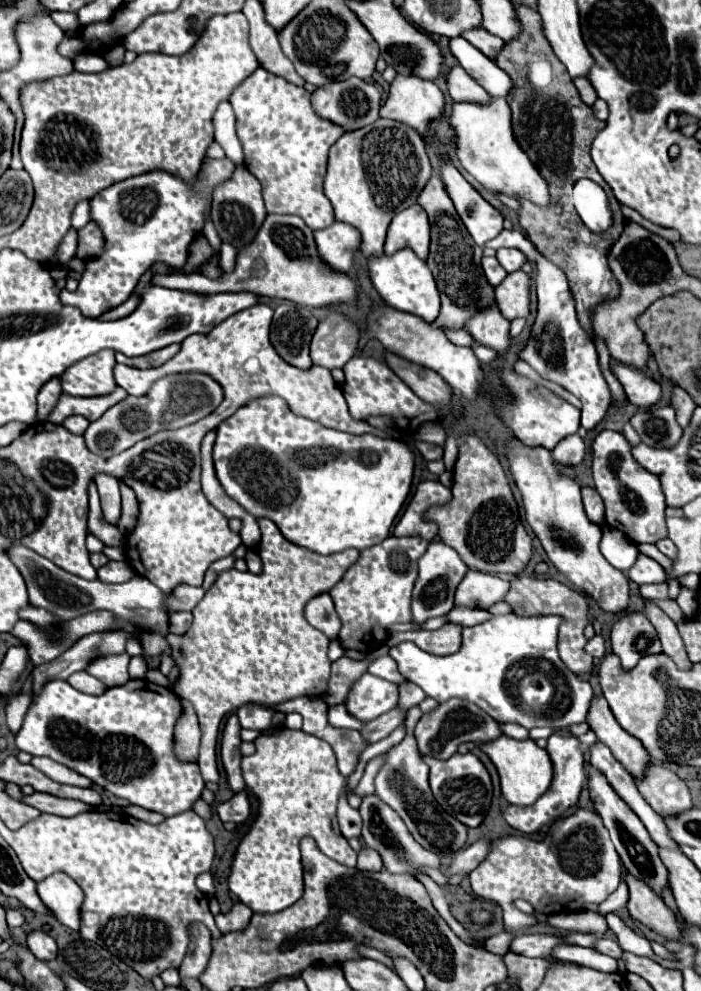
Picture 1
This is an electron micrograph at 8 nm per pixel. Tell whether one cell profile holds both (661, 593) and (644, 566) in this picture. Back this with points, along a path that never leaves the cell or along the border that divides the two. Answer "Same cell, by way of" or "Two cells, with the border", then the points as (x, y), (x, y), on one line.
Two cells, with the border (639, 587), (646, 584), (666, 582)

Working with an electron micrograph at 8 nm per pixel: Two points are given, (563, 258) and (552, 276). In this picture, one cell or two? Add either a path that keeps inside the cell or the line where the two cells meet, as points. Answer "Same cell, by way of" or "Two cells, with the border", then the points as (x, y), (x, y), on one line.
Two cells, with the border (519, 228), (526, 234), (526, 238), (529, 238), (529, 241), (549, 261), (552, 261), (559, 269), (565, 272), (576, 303), (576, 314), (580, 324)

